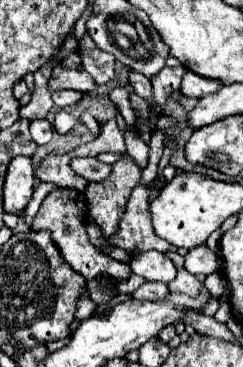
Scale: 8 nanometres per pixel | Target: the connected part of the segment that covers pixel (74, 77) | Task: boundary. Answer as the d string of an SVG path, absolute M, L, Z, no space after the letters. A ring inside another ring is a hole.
M57 66L51 72L51 78L47 82L49 92L57 92L57 90L65 90L65 88L73 88L73 90L81 90L81 92L93 92L95 90L95 80L83 70L83 68L63 68Z

